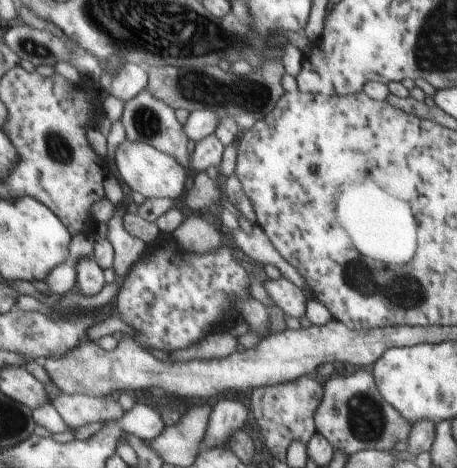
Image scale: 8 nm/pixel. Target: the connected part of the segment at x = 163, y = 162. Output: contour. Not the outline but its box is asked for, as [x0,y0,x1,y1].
[115,140,191,199]

